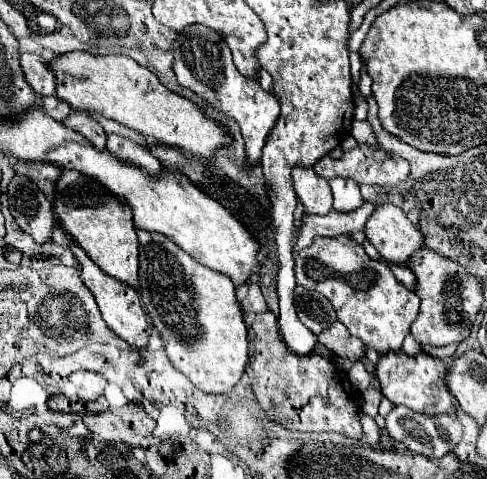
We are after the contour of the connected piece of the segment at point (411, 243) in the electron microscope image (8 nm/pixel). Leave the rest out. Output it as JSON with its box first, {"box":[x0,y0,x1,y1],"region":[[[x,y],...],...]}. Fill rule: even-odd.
{"box":[363,203,423,265],"region":[[[391,203],[375,205],[375,211],[363,231],[367,241],[381,253],[383,259],[399,265],[405,265],[413,251],[423,245],[419,229],[399,207]]]}

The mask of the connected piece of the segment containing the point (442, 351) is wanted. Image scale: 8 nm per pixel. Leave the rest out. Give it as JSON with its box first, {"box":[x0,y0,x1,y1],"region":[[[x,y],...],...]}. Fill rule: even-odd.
{"box":[421,343,457,361],"region":[[[428,343],[421,345],[426,352],[431,353],[431,355],[437,355],[437,357],[441,357],[441,359],[445,359],[445,361],[449,361],[451,355],[453,355],[453,351],[457,349],[457,343],[451,343],[451,345],[447,345],[447,347],[436,347]]]}

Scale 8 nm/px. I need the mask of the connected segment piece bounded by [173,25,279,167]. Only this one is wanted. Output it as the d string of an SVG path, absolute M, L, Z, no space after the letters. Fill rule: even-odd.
M191 25L183 31L183 35L185 37L175 39L173 63L179 85L197 93L211 107L217 107L217 111L225 113L225 117L231 117L239 125L245 141L245 167L259 165L267 135L279 119L279 101L271 93L261 89L257 79L247 79L237 71L231 59L231 51L217 31L203 25Z

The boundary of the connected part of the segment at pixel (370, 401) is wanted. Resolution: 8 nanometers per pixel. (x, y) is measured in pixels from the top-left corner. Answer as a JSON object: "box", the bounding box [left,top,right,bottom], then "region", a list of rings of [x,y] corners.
{"box":[361,387,381,418],"region":[[[369,387],[361,393],[361,410],[362,413],[375,418],[377,416],[377,409],[379,409],[379,401],[381,401],[381,391],[377,387]]]}

